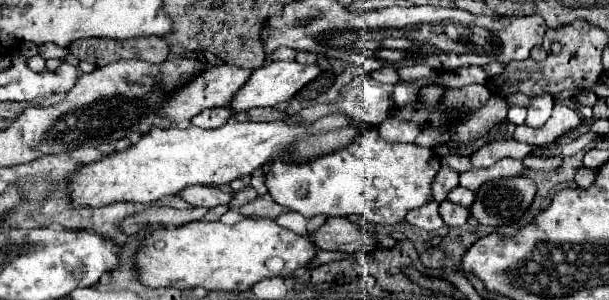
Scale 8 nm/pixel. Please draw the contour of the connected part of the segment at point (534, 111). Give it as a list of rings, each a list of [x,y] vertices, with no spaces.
[[[549,94],[533,98],[531,106],[527,108],[525,124],[531,128],[541,128],[547,122],[547,118],[551,116],[551,108],[553,108],[553,98]]]

